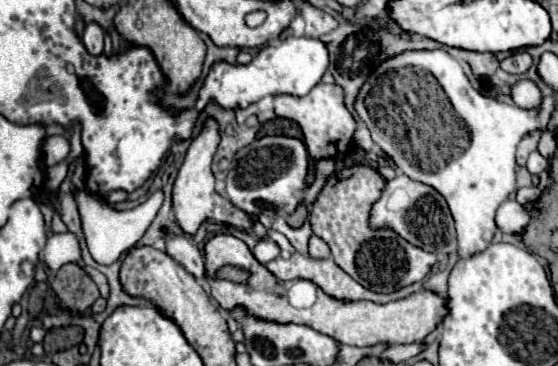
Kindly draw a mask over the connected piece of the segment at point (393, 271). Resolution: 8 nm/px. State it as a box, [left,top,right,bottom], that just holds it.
[311,165,435,293]

